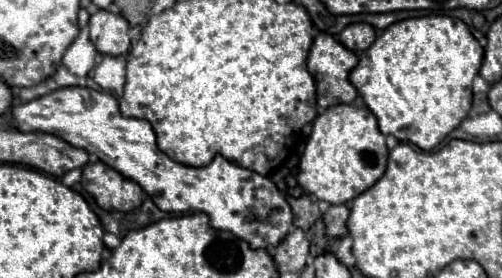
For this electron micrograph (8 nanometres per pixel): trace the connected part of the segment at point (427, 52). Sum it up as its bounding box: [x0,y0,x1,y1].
[349,16,483,150]

